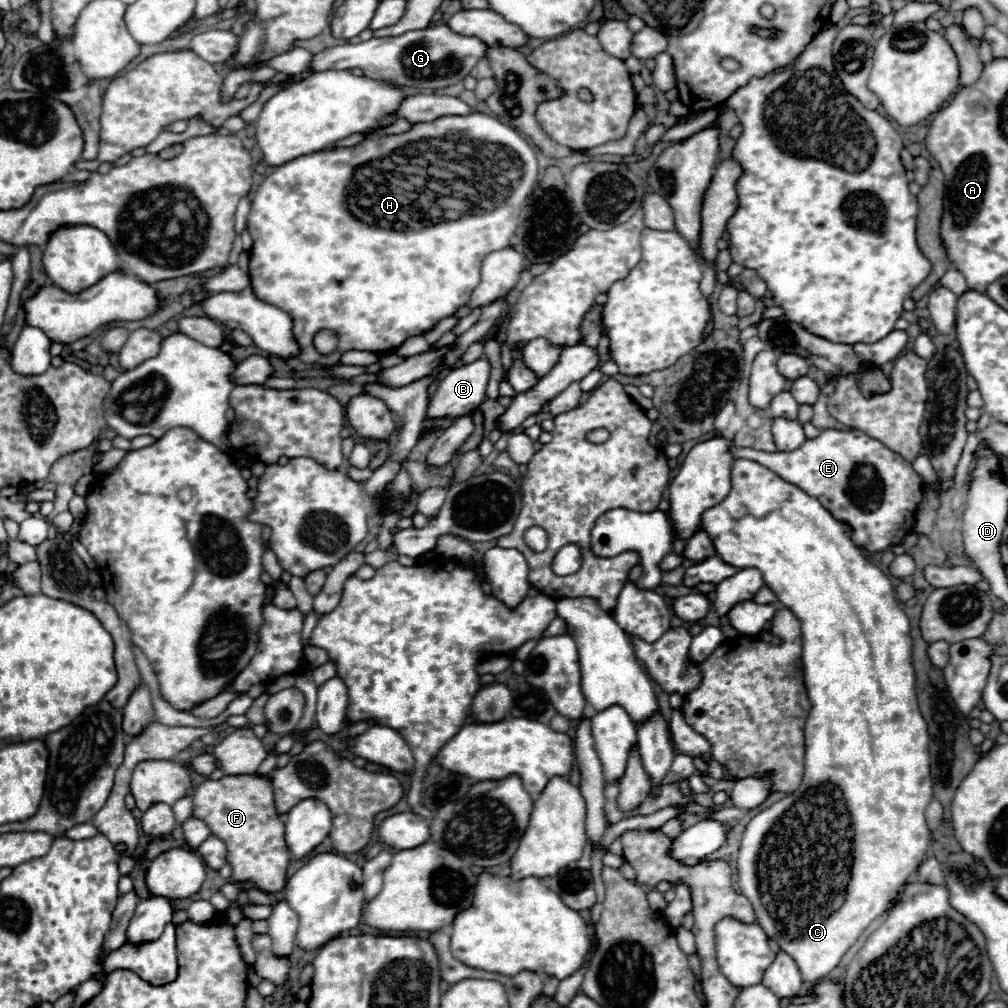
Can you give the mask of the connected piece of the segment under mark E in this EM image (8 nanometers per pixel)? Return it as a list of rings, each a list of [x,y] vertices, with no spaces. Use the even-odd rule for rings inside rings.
[[[822,429],[818,437],[806,439],[802,447],[790,453],[782,453],[782,451],[764,453],[764,451],[756,451],[750,447],[736,447],[736,445],[730,445],[730,453],[734,457],[754,459],[766,465],[788,483],[794,483],[796,487],[804,489],[808,495],[816,497],[836,519],[842,519],[852,527],[854,531],[852,541],[858,547],[866,547],[866,551],[870,553],[884,551],[886,547],[900,543],[906,531],[910,531],[914,525],[914,511],[918,507],[918,499],[922,499],[920,475],[914,471],[910,461],[896,455],[880,441],[870,439],[862,431]],[[862,463],[872,465],[880,481],[872,481],[866,491],[858,491],[854,501],[850,497],[848,483],[852,471]]]

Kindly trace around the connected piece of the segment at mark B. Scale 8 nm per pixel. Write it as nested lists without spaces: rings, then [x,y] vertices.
[[[478,359],[470,365],[448,371],[438,383],[434,397],[430,399],[428,419],[458,419],[472,413],[486,399],[486,385],[490,377],[488,359]]]

